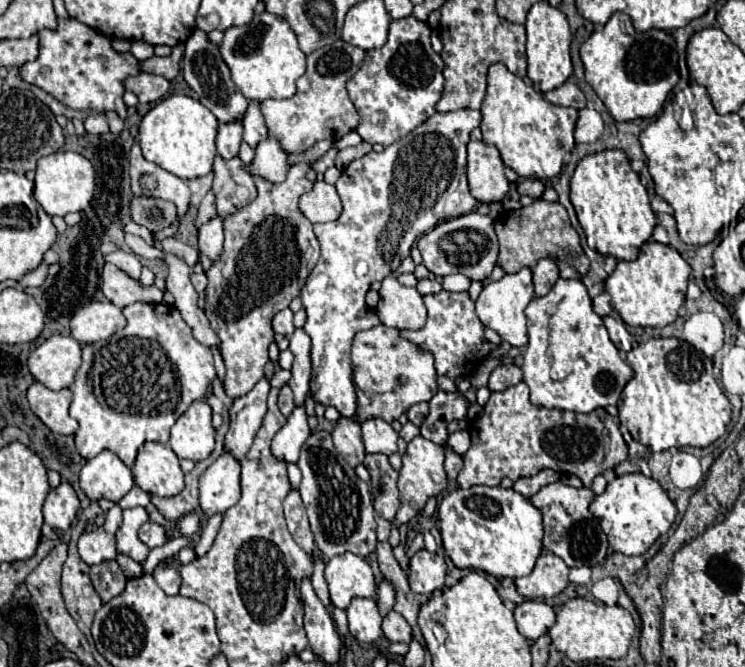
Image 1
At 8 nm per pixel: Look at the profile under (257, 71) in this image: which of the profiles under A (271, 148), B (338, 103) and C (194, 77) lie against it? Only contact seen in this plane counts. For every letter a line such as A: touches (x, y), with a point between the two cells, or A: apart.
A: apart
B: touches (295, 86)
C: touches (231, 76)

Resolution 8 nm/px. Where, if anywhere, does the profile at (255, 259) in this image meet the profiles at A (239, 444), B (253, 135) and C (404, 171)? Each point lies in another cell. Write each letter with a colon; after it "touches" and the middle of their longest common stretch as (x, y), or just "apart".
A: touches (250, 389)
B: apart
C: touches (318, 259)

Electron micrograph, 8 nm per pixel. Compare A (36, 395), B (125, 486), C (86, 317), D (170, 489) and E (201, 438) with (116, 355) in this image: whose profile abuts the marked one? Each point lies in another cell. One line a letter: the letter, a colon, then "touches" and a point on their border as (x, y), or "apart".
A: touches (70, 413)
B: touches (114, 454)
C: touches (113, 334)
D: touches (143, 444)
E: touches (180, 416)

